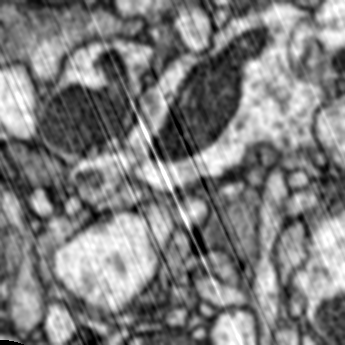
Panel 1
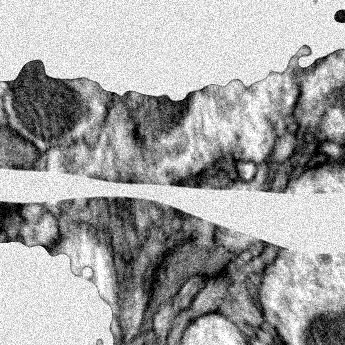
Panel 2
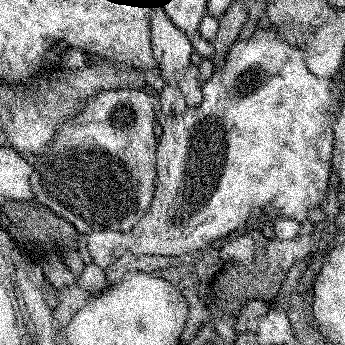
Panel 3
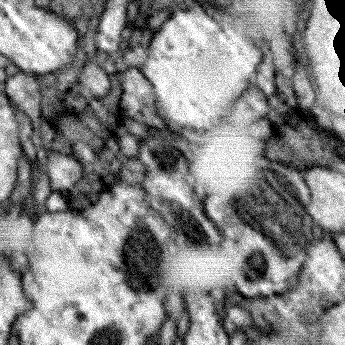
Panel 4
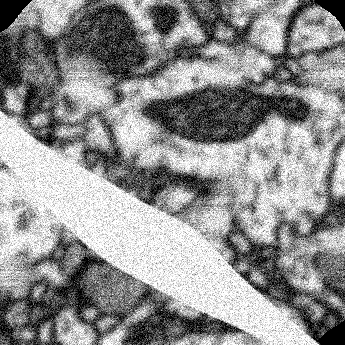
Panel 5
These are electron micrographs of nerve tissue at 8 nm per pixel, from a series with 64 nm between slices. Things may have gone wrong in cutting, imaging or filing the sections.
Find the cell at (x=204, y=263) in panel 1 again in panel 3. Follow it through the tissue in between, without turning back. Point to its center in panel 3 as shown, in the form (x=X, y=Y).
(x=200, y=312)

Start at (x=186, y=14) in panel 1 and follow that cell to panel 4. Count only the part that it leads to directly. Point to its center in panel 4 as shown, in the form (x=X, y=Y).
(x=174, y=304)

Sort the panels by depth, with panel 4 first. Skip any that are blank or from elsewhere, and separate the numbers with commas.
4, 2, 3, 5, 1

